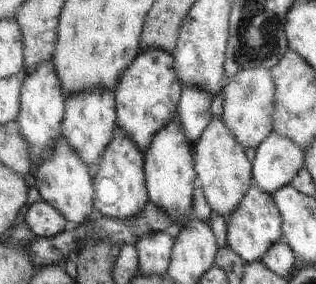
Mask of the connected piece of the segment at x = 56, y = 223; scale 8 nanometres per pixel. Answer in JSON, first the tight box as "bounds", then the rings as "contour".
{"bounds":[24,201,68,238],"contour":[[[46,201],[32,203],[26,211],[24,222],[34,235],[47,238],[62,234],[68,220]]]}

